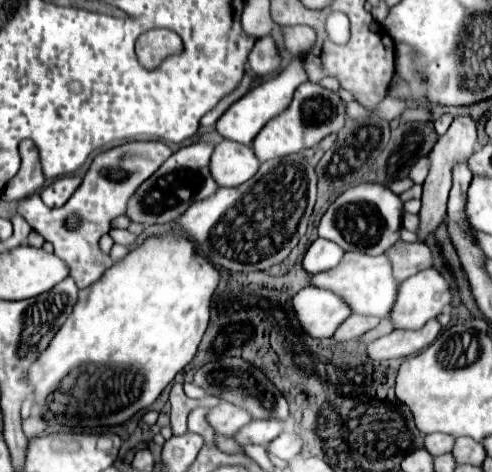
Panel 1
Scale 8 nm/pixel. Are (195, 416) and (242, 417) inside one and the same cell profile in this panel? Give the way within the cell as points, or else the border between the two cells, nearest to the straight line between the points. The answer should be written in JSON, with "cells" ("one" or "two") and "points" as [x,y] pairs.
{"cells":"two","points":[[210,406],[209,413],[206,413],[206,419],[207,422],[209,422],[210,427],[213,427],[213,430],[216,432],[217,436]]}

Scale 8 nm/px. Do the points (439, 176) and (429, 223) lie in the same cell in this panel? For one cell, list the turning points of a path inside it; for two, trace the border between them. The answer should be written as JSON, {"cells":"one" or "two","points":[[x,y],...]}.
{"cells":"one","points":[[433,203]]}

